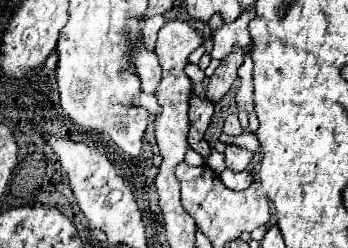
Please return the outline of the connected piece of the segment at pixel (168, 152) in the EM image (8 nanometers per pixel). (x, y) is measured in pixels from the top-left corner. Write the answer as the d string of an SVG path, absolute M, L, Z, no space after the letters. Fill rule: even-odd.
M175 18L169 20L161 30L159 30L159 38L157 38L157 56L159 56L159 64L163 68L163 80L161 80L161 88L157 90L157 100L163 108L161 116L155 118L155 138L159 144L159 152L163 156L163 162L159 166L157 178L155 178L155 186L163 188L163 186L175 186L175 168L183 158L185 152L191 148L187 142L189 136L189 100L193 96L193 82L191 78L183 72L185 64L189 62L189 54L199 48L203 44L203 36L199 30L195 30L193 26L189 26L187 20ZM171 172L171 174L167 174Z

